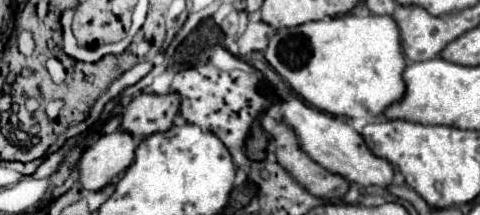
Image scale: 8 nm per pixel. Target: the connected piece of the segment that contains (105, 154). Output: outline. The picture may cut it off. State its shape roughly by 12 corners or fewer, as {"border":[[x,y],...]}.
{"border":[[132,133],[102,135],[78,163],[98,191],[134,163]]}

